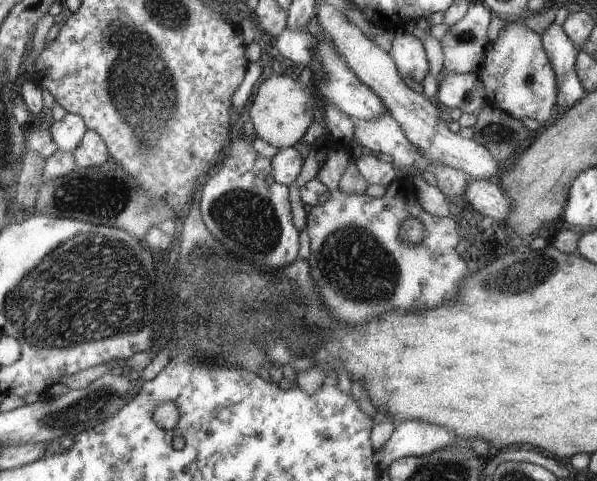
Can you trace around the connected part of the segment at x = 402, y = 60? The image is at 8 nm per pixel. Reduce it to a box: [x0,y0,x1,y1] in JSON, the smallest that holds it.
[392,29,430,82]

